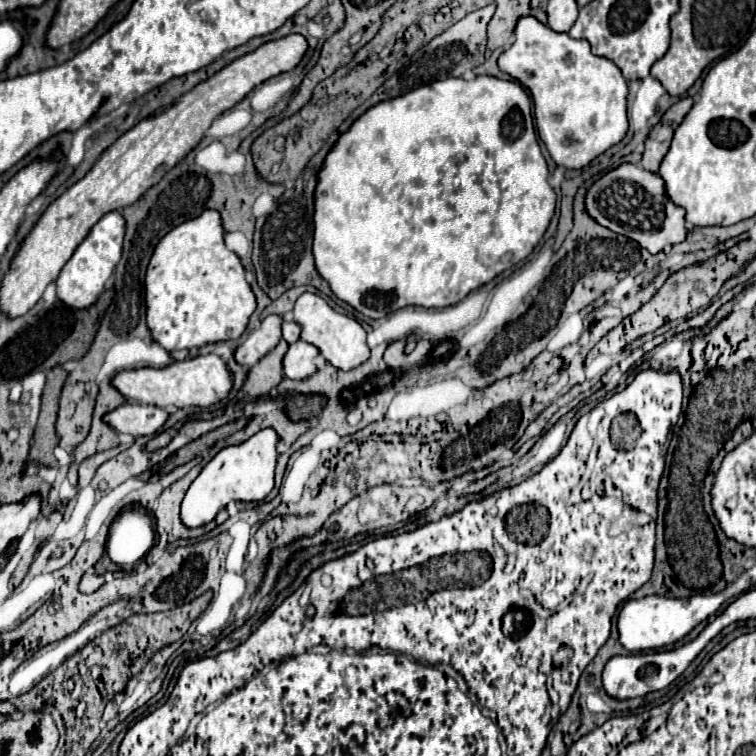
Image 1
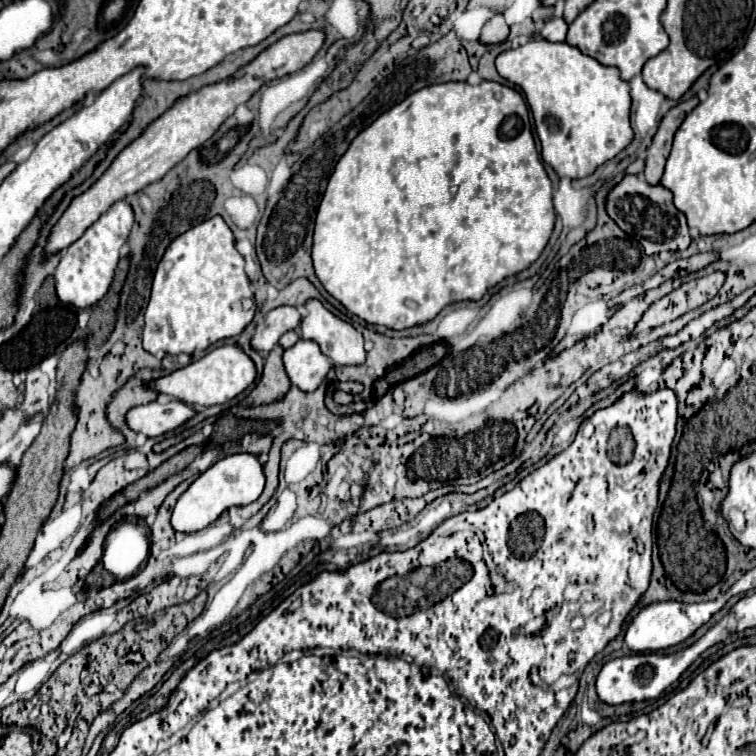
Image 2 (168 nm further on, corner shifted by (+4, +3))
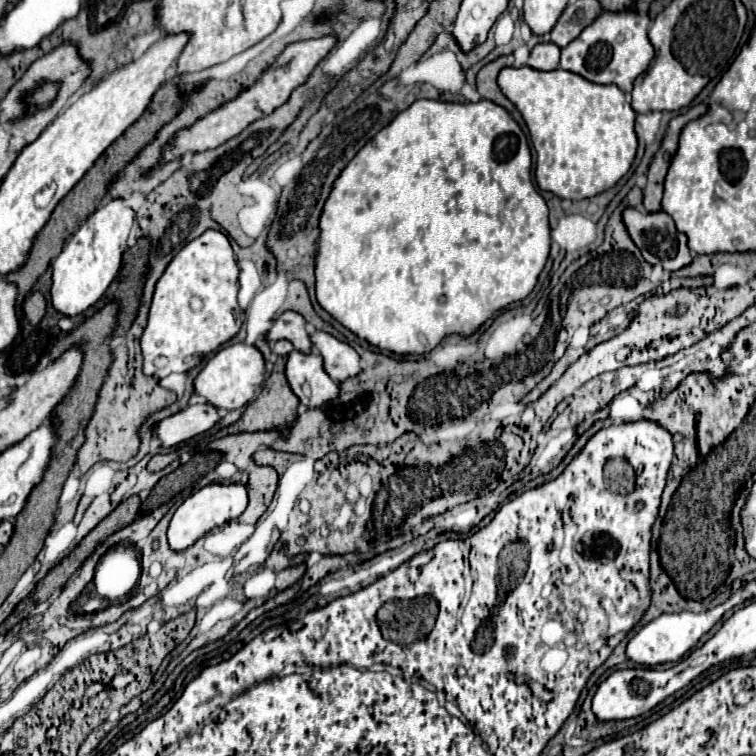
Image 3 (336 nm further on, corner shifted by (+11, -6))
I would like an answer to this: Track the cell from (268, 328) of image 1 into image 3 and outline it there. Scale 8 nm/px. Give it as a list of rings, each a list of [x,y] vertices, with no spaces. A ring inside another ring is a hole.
[[[286,311],[282,313],[272,329],[268,331],[268,341],[278,341],[278,339],[288,339],[296,351],[300,353],[310,353],[312,351],[312,341],[306,333],[306,319],[300,313]]]

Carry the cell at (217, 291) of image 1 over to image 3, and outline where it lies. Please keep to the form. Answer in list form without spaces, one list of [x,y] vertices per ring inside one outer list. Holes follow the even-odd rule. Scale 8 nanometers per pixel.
[[[212,229],[190,241],[170,261],[156,283],[148,325],[140,339],[146,375],[164,379],[174,371],[190,371],[200,365],[198,359],[210,355],[238,333],[238,273],[228,237]]]

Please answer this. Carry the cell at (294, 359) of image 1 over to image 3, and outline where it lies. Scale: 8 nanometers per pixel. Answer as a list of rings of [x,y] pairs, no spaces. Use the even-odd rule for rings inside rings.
[[[316,349],[308,355],[292,351],[286,363],[286,377],[300,403],[308,409],[322,407],[340,393],[340,385],[328,377],[324,361]]]

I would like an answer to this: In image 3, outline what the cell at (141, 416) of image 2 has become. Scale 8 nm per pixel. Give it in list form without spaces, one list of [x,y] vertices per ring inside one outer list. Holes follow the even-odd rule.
[[[193,394],[187,402],[187,407],[192,407],[158,423],[156,435],[164,447],[174,447],[182,441],[188,441],[188,439],[212,429],[222,419],[218,415],[218,409],[205,402],[207,402],[205,398]],[[201,403],[204,405],[196,405]]]

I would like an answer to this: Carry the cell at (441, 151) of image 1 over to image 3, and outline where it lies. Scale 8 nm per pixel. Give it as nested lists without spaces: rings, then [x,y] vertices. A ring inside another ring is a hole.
[[[418,99],[414,101],[408,109],[404,109],[388,127],[384,127],[372,141],[368,141],[368,145],[364,145],[364,149],[360,149],[360,153],[346,165],[346,169],[342,171],[340,175],[340,181],[336,181],[326,205],[324,205],[324,213],[322,213],[322,219],[320,219],[320,239],[318,239],[318,259],[316,259],[316,297],[318,297],[318,303],[336,319],[340,321],[346,329],[350,329],[354,335],[358,335],[360,339],[366,339],[370,345],[382,349],[382,351],[390,351],[394,355],[424,355],[424,353],[430,353],[440,341],[444,341],[448,335],[462,335],[462,337],[468,337],[472,333],[476,333],[496,311],[508,307],[510,303],[516,303],[516,301],[524,301],[532,289],[536,287],[538,283],[538,277],[546,265],[546,259],[548,259],[548,253],[550,253],[550,225],[548,225],[548,205],[546,201],[542,199],[542,195],[534,189],[534,183],[532,183],[532,155],[530,155],[530,147],[528,147],[528,141],[526,141],[526,135],[522,133],[520,125],[510,117],[510,113],[492,103],[492,101],[478,101],[478,103],[444,103],[444,101],[430,101],[430,99]]]

